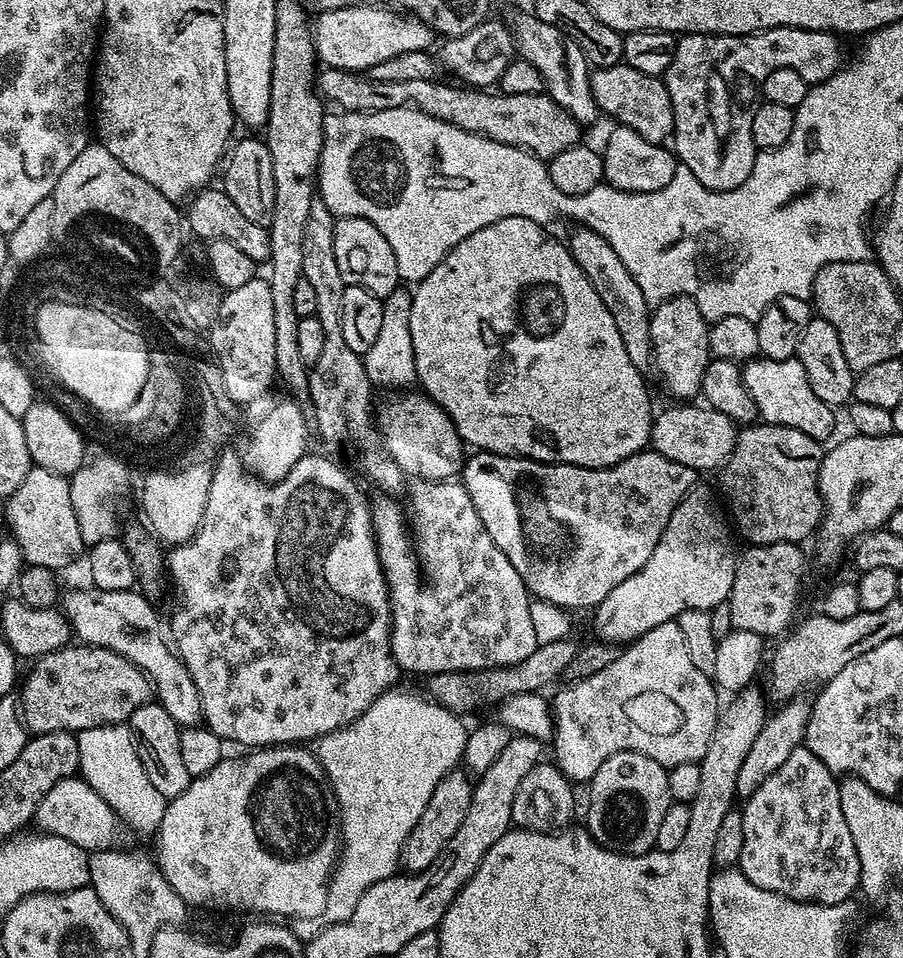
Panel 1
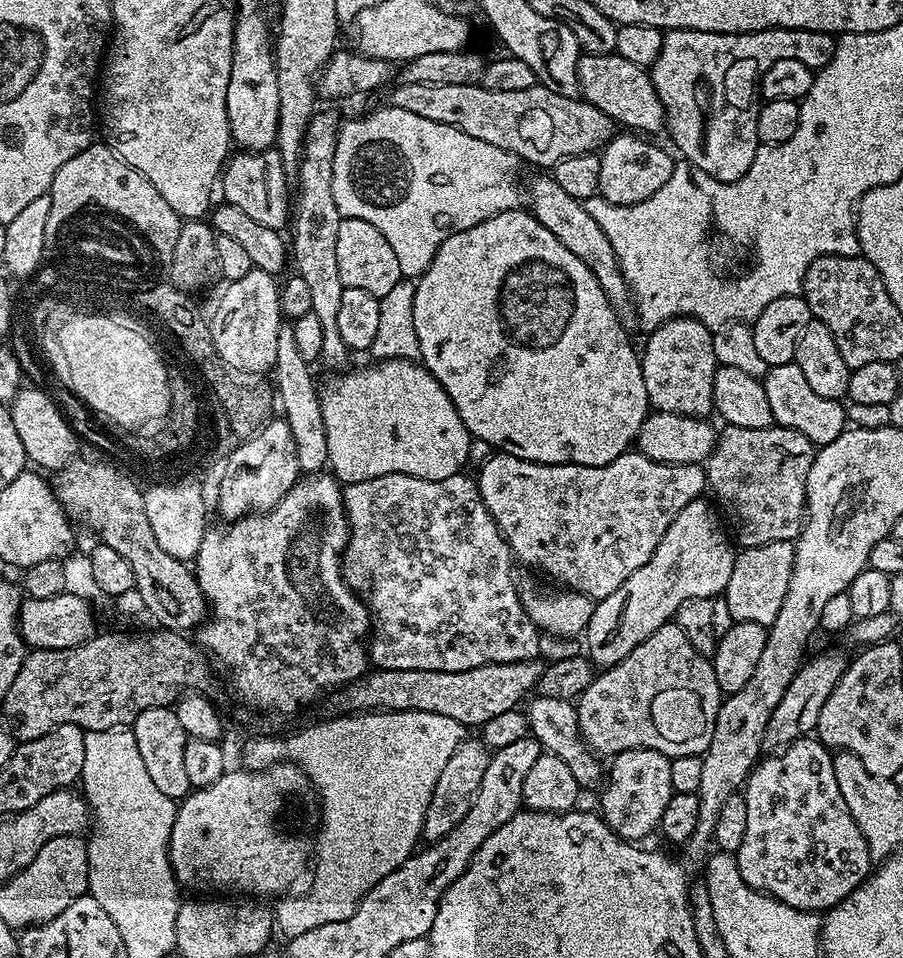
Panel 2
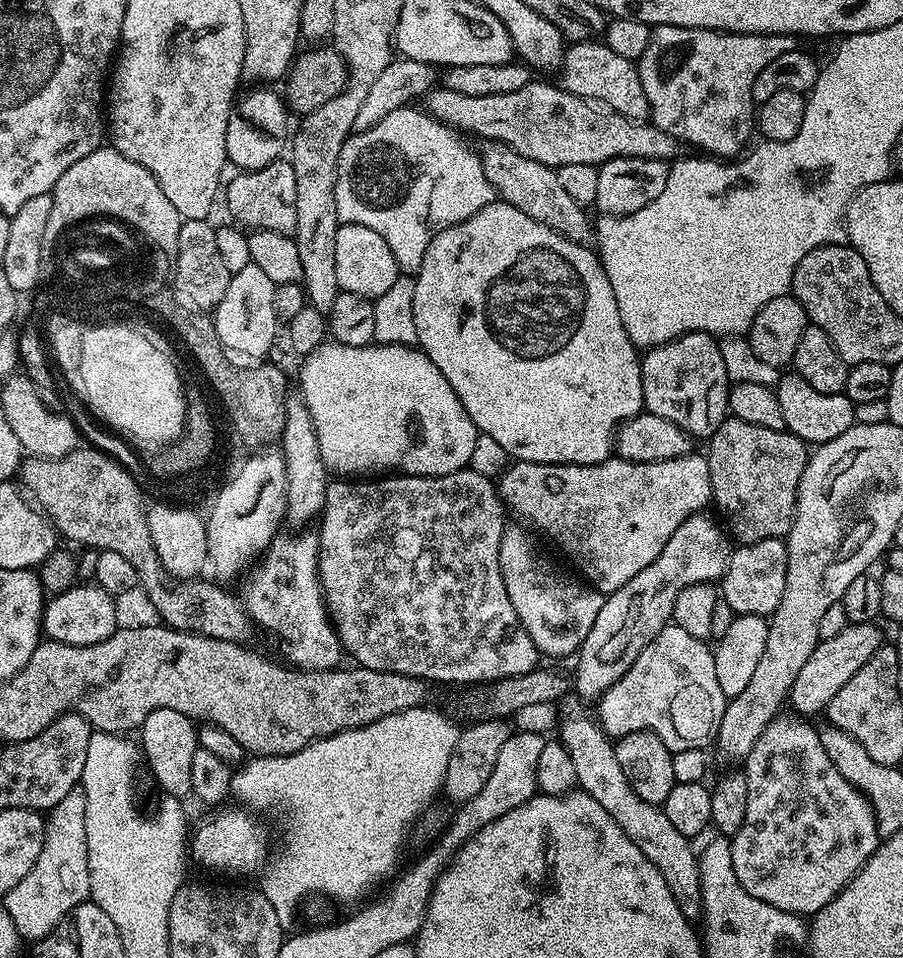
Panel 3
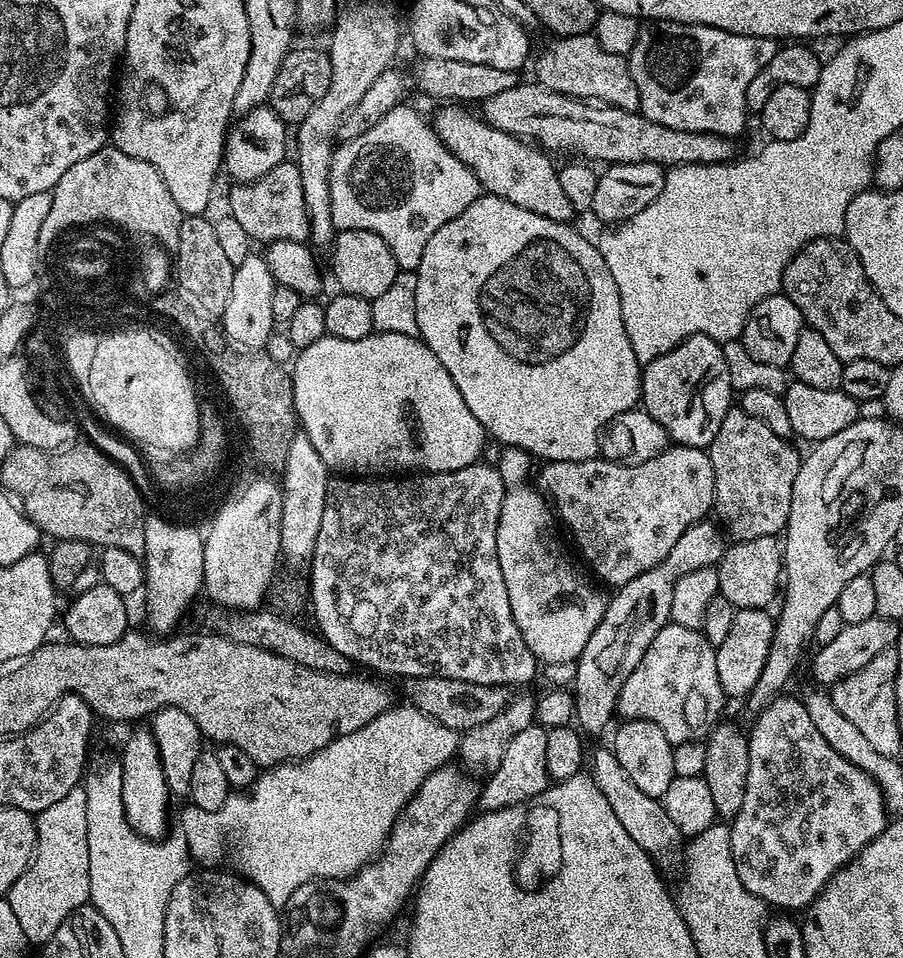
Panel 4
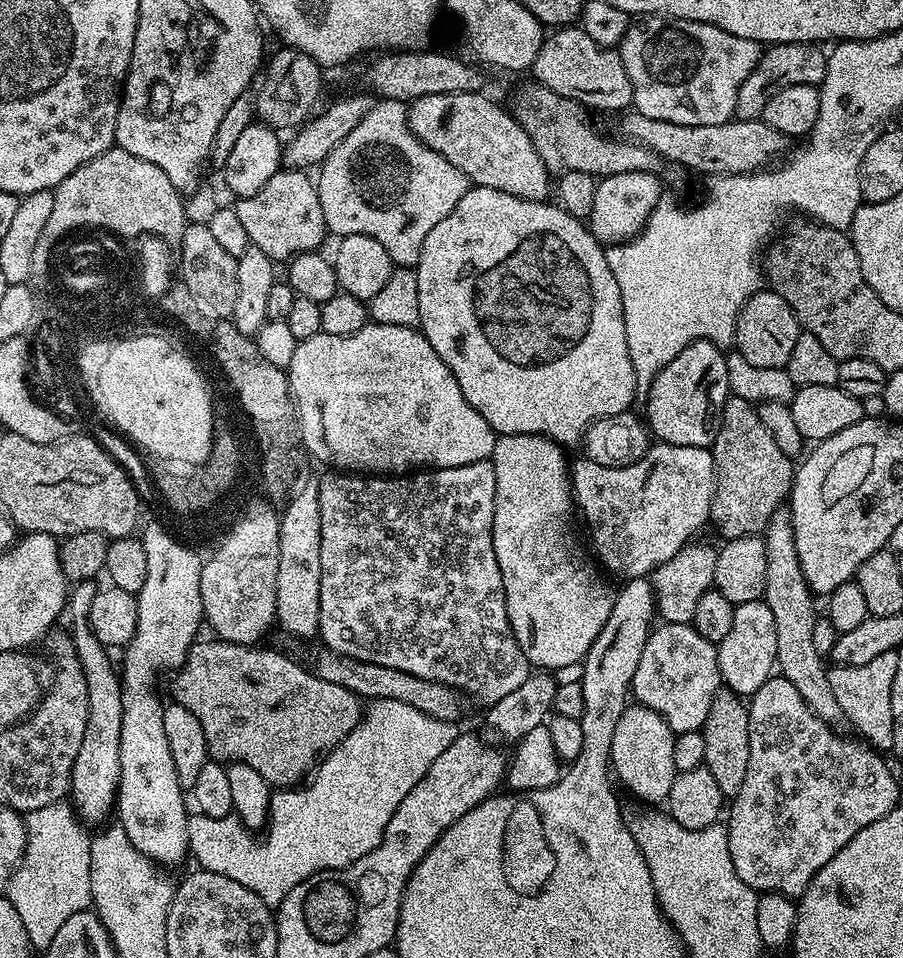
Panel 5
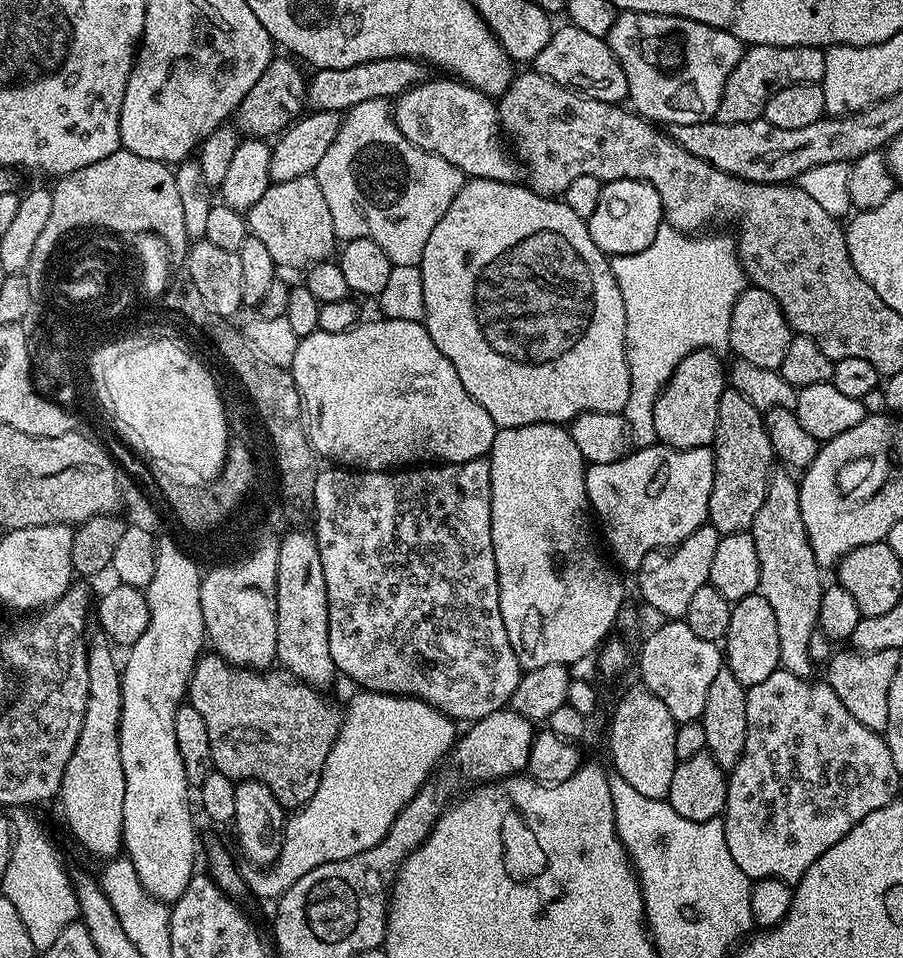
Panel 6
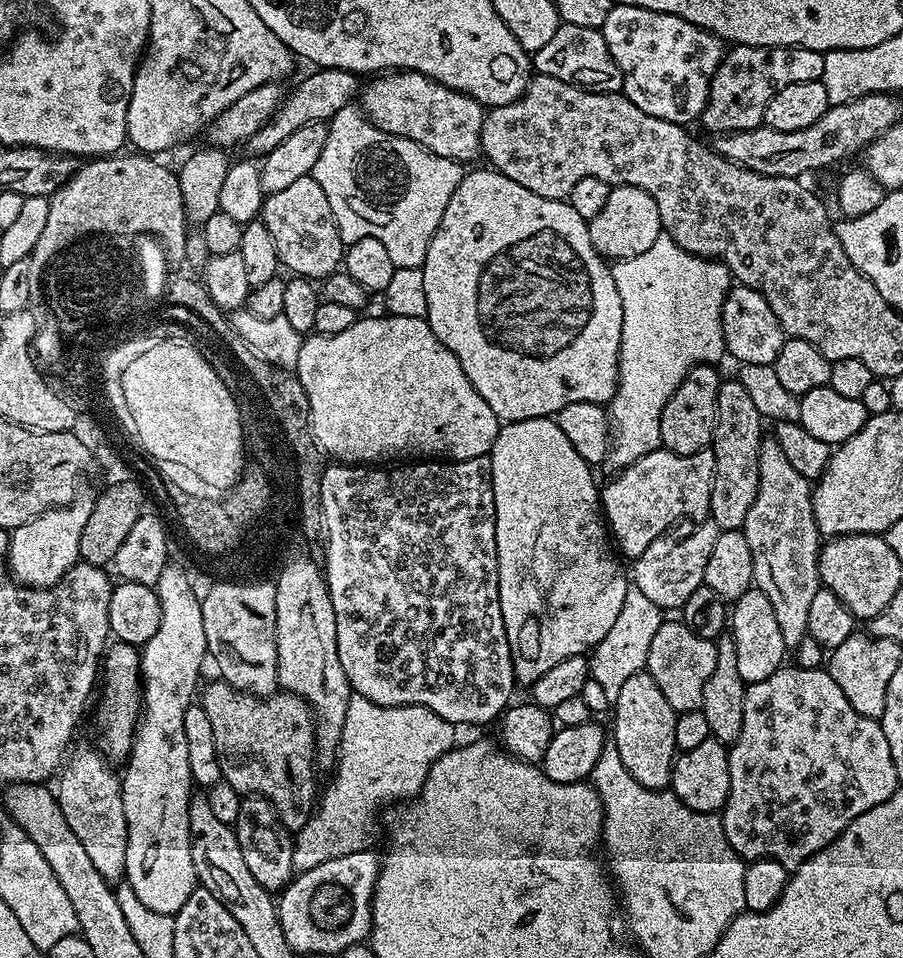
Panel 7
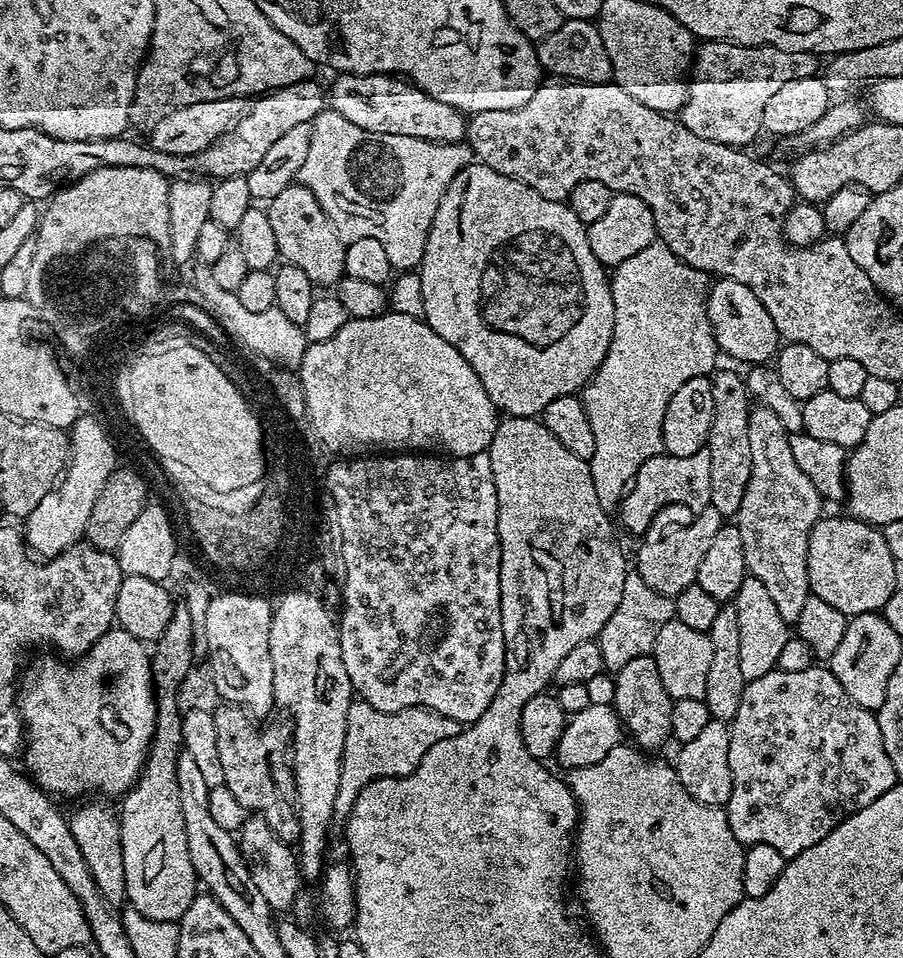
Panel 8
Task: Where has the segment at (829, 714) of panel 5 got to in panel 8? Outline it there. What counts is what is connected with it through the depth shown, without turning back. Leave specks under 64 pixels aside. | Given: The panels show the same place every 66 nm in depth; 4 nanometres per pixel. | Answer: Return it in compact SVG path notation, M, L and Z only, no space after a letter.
M753 407L750 414L750 482L746 482L746 494L742 494L742 506L738 506L734 522L738 526L738 534L742 534L742 551L746 554L748 575L758 578L758 582L766 586L778 614L782 614L789 626L795 625L798 614L802 614L802 605L810 594L806 550L810 544L810 530L822 518L820 504L822 497L818 490L814 490L814 482L810 482L810 478L802 474L798 462L794 462L786 426L782 426L774 410Z

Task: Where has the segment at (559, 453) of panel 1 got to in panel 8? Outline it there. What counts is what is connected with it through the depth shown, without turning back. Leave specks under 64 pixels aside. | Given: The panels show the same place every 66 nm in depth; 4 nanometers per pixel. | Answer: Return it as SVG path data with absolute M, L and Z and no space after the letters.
M473 162L467 164L458 174L454 174L454 182L450 182L446 194L442 194L438 214L434 214L434 222L426 238L426 250L418 271L422 278L423 319L439 336L446 338L446 342L450 342L450 346L454 346L458 354L466 358L466 362L470 362L482 386L486 386L490 402L494 402L494 406L501 413L509 416L539 417L544 408L554 402L554 398L577 395L600 369L600 363L606 358L606 350L610 350L610 342L614 338L612 285L605 265L600 264L598 258L594 258L594 250L590 250L587 227L578 218L578 214L568 208L567 203L542 198L538 190L515 180L513 176L498 174L498 170L490 170L490 166Z

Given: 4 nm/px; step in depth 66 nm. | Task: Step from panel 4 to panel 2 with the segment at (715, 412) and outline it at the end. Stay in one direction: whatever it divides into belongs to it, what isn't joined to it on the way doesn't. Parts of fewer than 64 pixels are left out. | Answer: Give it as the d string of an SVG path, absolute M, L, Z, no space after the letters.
M676 316L673 320L667 320L665 324L659 324L647 333L648 341L644 344L644 352L639 353L642 366L642 382L646 382L646 394L648 403L655 411L669 412L670 414L682 414L683 416L698 416L708 418L713 415L714 407L714 374L718 367L714 354L714 342L712 341L712 329L702 322L698 322L692 316Z

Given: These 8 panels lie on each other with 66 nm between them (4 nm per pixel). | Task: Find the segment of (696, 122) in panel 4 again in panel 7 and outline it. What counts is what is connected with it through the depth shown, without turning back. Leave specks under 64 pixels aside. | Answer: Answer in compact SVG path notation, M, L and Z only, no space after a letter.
M623 2L613 3L602 31L614 62L618 62L618 70L622 70L623 95L628 96L638 110L685 126L703 117L712 76L726 55L719 36L674 14L626 6Z

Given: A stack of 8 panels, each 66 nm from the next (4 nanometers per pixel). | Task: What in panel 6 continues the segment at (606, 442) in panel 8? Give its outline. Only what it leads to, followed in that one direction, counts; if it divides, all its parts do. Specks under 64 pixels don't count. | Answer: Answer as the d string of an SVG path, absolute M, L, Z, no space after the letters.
M665 222L646 250L638 254L613 256L610 263L612 273L622 290L622 302L626 306L626 347L628 349L628 369L630 370L630 398L622 413L628 421L630 440L633 445L647 446L657 443L654 430L654 402L674 374L678 362L686 354L704 348L708 352L724 354L729 351L730 314L734 302L746 287L744 267L736 255L736 241L729 236L708 236L712 234L689 235L679 232Z

